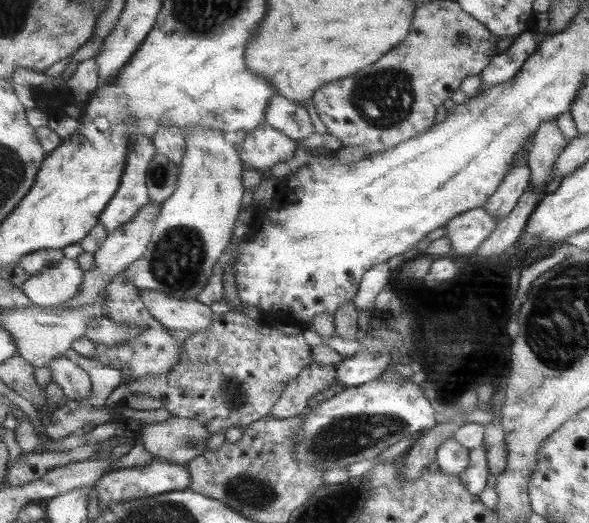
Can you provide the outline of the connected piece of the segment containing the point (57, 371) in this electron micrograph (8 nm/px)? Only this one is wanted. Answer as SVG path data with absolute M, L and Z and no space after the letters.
M63 356L49 362L53 383L57 383L63 389L67 400L85 402L91 397L93 383L91 376L68 357Z

